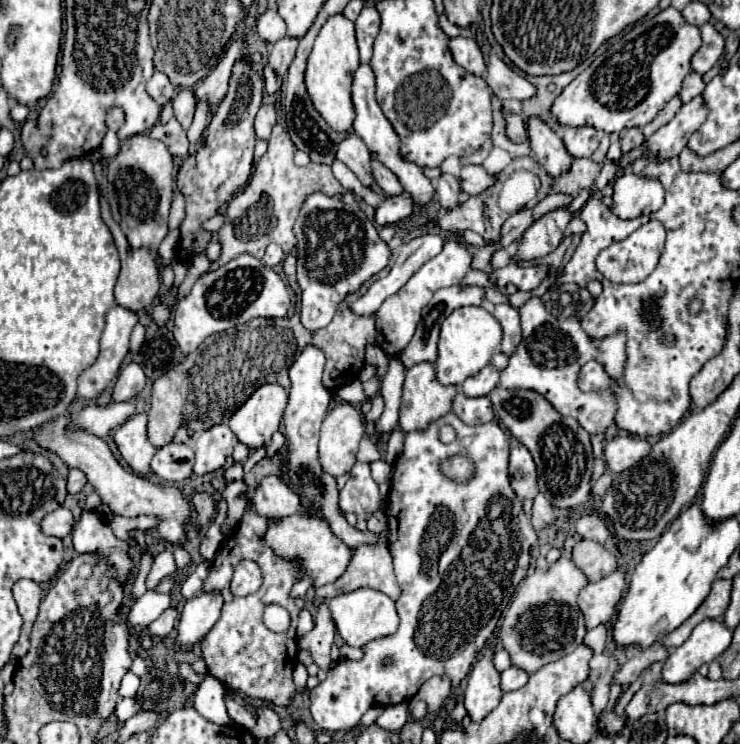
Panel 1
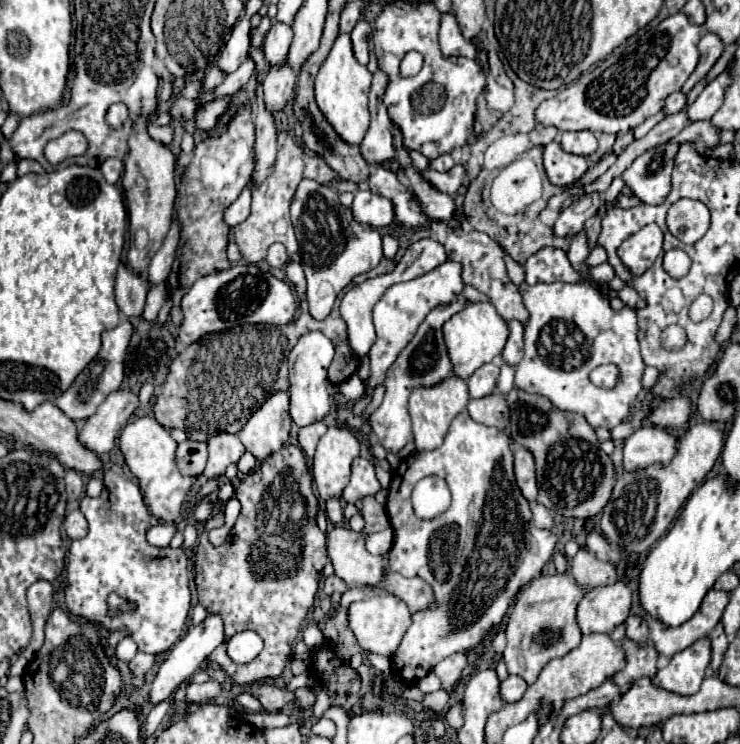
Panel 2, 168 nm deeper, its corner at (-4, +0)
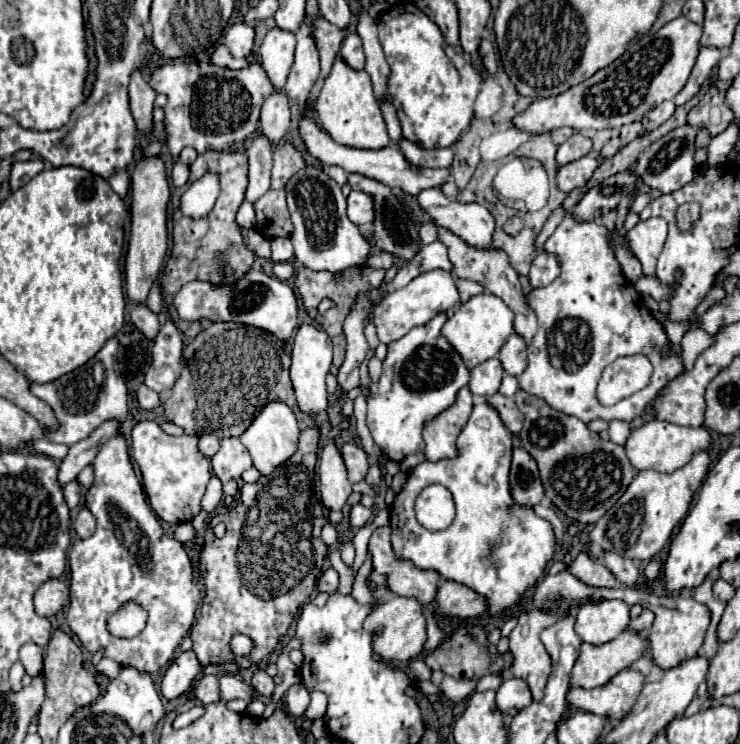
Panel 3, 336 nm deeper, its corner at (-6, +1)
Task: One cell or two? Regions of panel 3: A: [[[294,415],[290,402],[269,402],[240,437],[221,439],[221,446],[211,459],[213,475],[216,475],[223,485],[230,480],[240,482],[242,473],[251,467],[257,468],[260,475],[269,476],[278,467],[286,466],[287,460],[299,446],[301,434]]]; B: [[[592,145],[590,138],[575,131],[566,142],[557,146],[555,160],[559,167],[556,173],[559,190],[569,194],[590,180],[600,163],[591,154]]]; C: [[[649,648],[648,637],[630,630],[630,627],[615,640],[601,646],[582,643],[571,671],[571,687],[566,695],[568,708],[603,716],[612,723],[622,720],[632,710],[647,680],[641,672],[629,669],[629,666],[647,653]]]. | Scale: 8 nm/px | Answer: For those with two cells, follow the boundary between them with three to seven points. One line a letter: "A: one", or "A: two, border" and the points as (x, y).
A: two, border (240, 437), (239, 440), (249, 453), (253, 466)
B: two, border (590, 153), (588, 152), (578, 159), (559, 167)
C: two, border (628, 669), (622, 669), (602, 685), (593, 688), (571, 686)

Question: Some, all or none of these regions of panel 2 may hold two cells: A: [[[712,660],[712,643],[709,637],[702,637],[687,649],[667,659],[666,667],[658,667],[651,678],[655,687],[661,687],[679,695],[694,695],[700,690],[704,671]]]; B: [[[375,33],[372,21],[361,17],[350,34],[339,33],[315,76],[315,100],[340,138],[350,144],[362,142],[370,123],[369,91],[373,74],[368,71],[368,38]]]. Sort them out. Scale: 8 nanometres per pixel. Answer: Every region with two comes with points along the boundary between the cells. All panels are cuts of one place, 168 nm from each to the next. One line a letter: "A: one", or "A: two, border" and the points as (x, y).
A: one
B: two, border (349, 34), (353, 55), (366, 66)

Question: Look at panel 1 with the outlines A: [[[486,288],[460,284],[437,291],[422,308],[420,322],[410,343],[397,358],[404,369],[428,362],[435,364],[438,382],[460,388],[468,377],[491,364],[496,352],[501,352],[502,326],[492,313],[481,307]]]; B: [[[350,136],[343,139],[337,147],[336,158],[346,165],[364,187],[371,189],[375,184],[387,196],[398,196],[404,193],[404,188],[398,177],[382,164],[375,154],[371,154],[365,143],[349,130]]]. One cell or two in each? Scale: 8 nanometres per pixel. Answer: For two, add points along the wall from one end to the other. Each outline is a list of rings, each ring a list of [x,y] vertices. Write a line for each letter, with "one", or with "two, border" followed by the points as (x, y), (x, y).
A: two, border (480, 306), (465, 305), (455, 308), (440, 323), (435, 363)
B: two, border (371, 154), (370, 172), (375, 183)

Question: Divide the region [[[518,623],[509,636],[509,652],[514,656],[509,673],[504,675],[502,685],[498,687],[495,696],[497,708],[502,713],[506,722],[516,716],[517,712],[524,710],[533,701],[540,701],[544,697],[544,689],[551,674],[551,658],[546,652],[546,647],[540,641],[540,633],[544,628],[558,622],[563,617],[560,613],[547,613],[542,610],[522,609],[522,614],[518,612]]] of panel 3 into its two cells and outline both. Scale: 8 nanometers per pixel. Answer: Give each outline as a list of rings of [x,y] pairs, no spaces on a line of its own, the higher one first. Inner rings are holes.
[[[522,609],[522,614],[518,612],[518,623],[509,636],[509,652],[514,656],[513,663],[509,670],[509,673],[515,678],[520,678],[527,682],[530,687],[530,692],[533,701],[540,701],[544,697],[544,689],[546,688],[547,680],[551,674],[551,658],[546,652],[546,647],[540,641],[540,633],[544,631],[544,628],[558,622],[563,617],[560,613],[547,613],[542,610]]]
[[[508,673],[496,691],[495,702],[503,719],[509,722],[517,712],[528,707],[533,699],[527,682]]]

